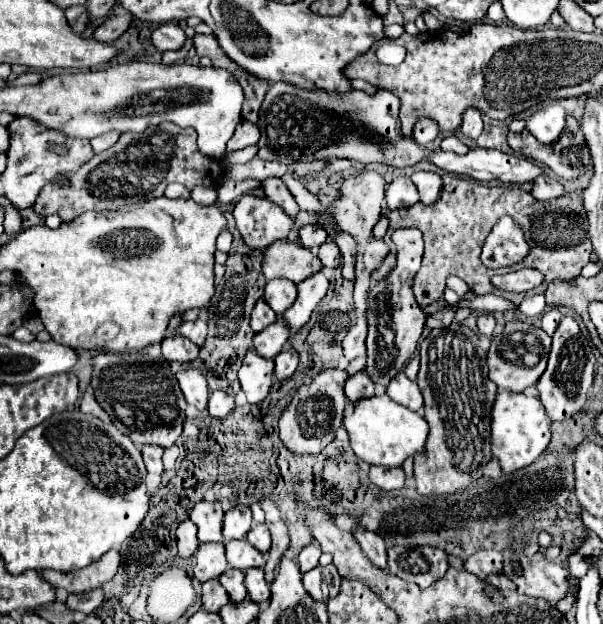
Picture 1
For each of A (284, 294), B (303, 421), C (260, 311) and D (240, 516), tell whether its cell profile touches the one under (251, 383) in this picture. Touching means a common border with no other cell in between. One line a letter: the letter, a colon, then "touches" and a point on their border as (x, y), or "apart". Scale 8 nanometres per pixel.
A: apart
B: apart
C: apart
D: apart

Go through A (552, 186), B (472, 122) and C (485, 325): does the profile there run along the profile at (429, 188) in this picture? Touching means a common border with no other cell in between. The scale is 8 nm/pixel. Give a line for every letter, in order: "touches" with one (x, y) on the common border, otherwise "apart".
A: apart
B: apart
C: apart

